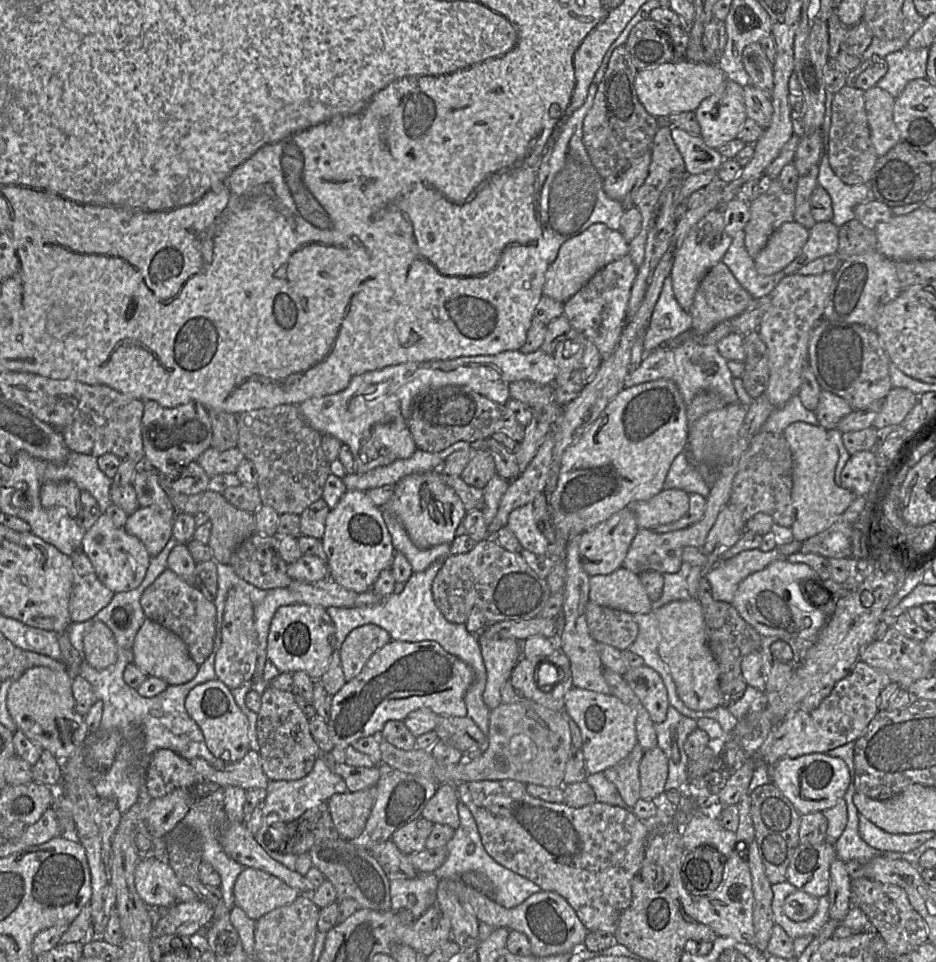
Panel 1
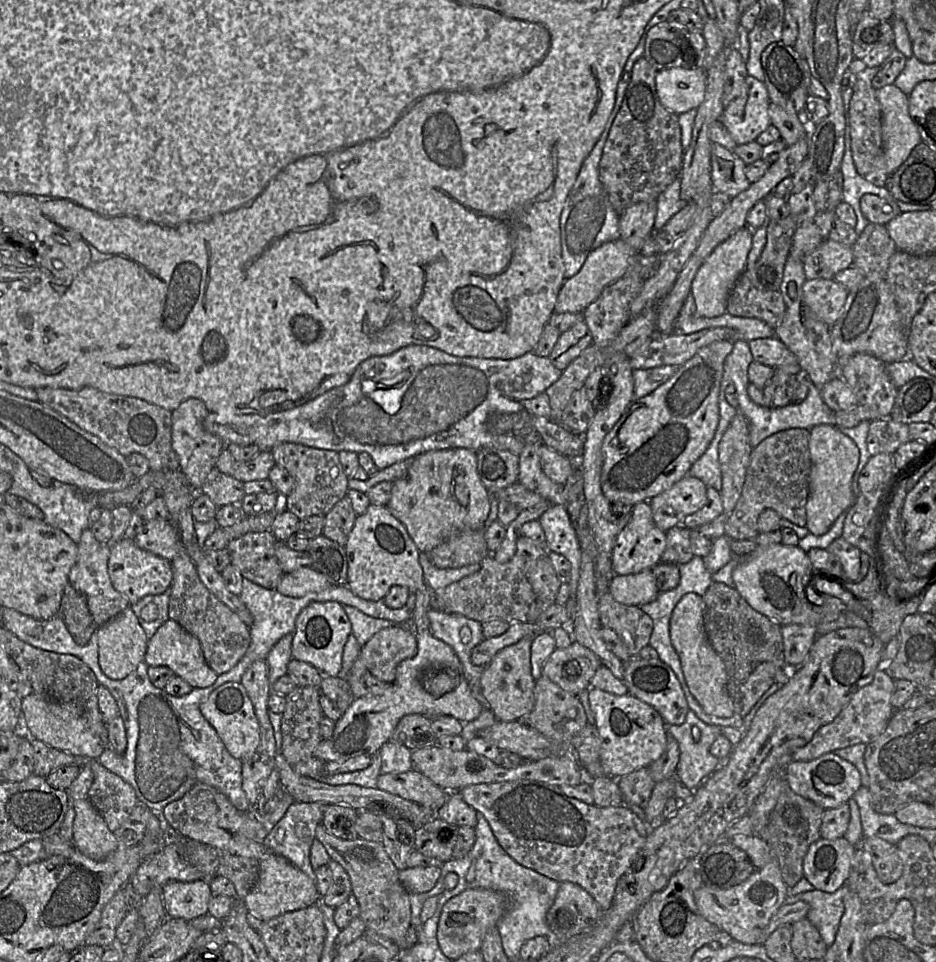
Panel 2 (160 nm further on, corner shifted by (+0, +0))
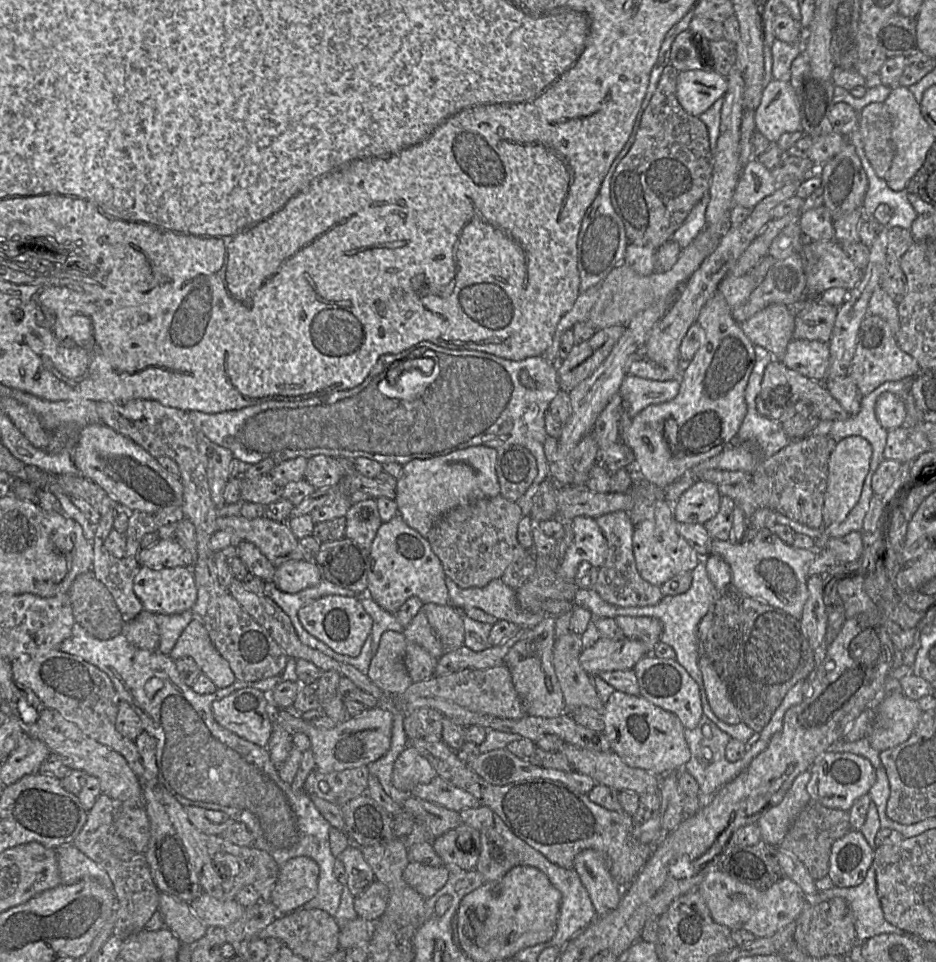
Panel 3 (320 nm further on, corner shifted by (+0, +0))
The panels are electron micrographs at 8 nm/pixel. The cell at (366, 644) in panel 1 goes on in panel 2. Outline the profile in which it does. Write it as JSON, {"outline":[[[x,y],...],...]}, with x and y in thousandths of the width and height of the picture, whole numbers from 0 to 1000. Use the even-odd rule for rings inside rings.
{"outline":[[[429,651],[409,653],[386,674],[384,684],[393,698],[409,709],[419,709],[423,693],[446,678],[442,659]]]}

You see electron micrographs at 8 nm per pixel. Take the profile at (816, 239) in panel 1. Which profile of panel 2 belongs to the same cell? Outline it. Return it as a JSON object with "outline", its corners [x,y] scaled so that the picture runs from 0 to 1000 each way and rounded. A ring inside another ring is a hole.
{"outline":[[[878,249],[878,253],[858,269],[862,291],[886,290],[911,275],[910,257],[890,249]]]}

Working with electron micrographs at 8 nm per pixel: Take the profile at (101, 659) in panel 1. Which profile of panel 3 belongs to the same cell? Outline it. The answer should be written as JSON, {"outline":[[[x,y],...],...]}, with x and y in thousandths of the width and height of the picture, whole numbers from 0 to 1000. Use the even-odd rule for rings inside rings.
{"outline":[[[153,633],[147,639],[134,647],[129,658],[150,675],[166,676],[170,668],[170,654],[165,636]]]}

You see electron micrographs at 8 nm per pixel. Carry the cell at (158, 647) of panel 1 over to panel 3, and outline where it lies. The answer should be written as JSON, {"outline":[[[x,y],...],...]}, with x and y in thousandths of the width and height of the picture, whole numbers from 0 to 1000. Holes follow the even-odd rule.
{"outline":[[[205,644],[199,651],[179,681],[186,686],[206,684],[216,701],[232,715],[246,713],[253,707],[245,689],[234,680],[214,646]]]}

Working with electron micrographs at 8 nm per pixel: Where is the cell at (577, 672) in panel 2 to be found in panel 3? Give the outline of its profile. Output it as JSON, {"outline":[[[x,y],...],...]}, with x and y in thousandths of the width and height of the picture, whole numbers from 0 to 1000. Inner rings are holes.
{"outline":[[[641,663],[632,672],[622,676],[619,688],[631,704],[647,698],[672,696],[691,682],[690,672],[677,664],[652,665]]]}

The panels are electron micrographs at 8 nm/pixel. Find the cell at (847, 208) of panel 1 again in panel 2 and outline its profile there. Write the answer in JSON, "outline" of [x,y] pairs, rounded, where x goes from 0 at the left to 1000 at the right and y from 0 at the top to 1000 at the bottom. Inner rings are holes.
{"outline":[[[912,93],[899,95],[901,111],[903,116],[904,132],[903,132],[903,159],[900,166],[897,181],[901,186],[900,206],[901,209],[907,212],[916,226],[913,241],[918,244],[929,232],[922,223],[919,215],[919,208],[925,202],[933,202],[942,207],[955,208],[952,201],[946,194],[936,194],[932,190],[924,187],[915,177],[909,155],[909,141],[907,130],[907,109]]]}

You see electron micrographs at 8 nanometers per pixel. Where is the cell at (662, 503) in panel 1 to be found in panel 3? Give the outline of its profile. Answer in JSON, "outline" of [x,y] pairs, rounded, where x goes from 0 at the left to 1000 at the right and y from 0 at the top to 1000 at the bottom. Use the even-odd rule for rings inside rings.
{"outline":[[[746,498],[719,523],[723,543],[752,545],[768,531],[771,514],[767,503]]]}

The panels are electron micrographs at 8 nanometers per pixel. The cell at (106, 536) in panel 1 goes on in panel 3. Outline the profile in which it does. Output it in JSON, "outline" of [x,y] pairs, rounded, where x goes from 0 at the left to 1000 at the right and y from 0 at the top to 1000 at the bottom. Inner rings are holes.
{"outline":[[[151,587],[142,613],[154,633],[162,636],[204,635],[210,621],[206,594],[194,588],[167,591]]]}

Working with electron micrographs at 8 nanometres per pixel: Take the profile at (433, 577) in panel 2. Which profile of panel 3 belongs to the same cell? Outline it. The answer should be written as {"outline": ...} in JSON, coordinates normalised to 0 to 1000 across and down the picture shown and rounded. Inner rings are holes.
{"outline":[[[481,601],[475,602],[480,629],[488,633],[510,632],[532,644],[540,644],[553,652],[571,653],[584,638],[566,636],[557,632],[549,612],[538,607],[535,601],[528,602],[517,610],[493,611]]]}

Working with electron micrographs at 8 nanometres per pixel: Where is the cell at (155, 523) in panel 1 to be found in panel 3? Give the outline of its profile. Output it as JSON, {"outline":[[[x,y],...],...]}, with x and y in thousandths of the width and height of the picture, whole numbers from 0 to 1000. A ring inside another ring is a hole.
{"outline":[[[172,559],[146,576],[151,587],[172,591],[175,589],[204,589],[205,577],[187,559]]]}

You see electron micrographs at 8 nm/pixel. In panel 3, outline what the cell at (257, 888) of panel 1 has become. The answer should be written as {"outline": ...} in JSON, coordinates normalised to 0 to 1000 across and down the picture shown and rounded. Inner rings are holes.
{"outline":[[[315,891],[298,901],[296,917],[292,923],[287,937],[291,938],[298,950],[306,950],[323,943],[339,929],[340,899],[329,891]]]}

